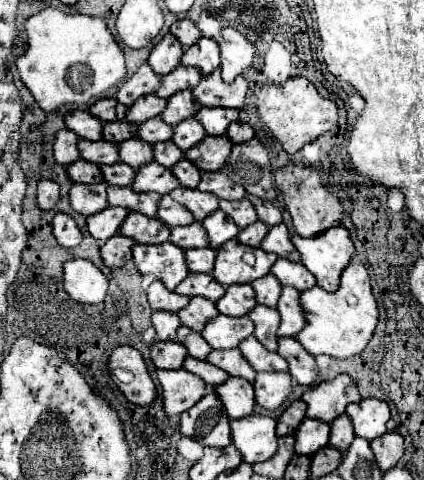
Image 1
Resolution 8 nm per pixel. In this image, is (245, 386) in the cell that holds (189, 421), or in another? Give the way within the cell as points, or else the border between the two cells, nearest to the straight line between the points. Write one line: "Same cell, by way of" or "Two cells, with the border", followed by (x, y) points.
Two cells, with the border (212, 389), (213, 393), (217, 395), (217, 397), (219, 397), (220, 400), (222, 400), (223, 409), (227, 412), (227, 415), (231, 419)

